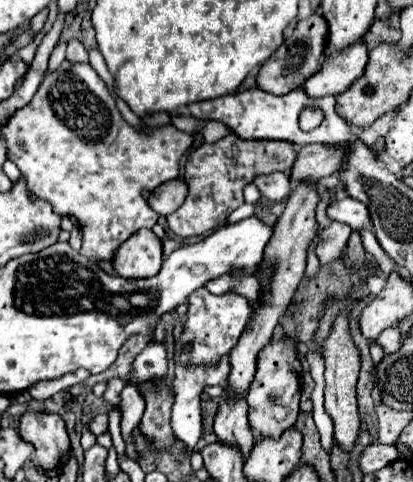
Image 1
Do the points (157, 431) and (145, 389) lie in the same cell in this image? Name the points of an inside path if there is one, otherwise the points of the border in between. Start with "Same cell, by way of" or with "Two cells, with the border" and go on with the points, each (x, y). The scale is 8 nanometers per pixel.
Same cell, by way of (148, 423), (151, 410)

